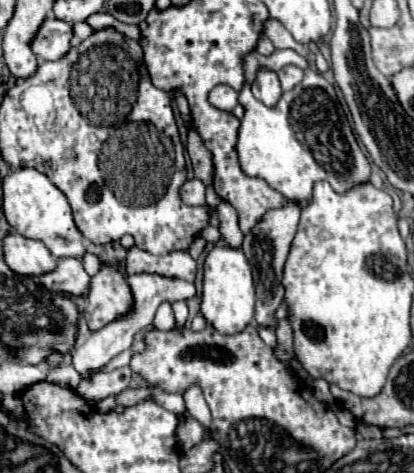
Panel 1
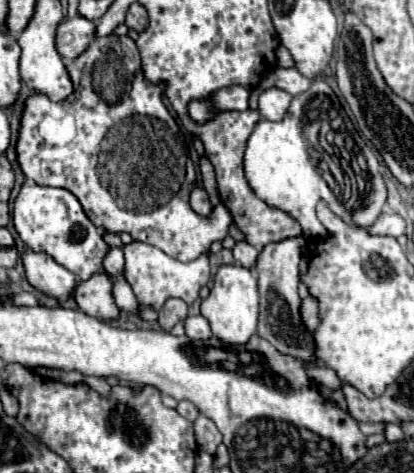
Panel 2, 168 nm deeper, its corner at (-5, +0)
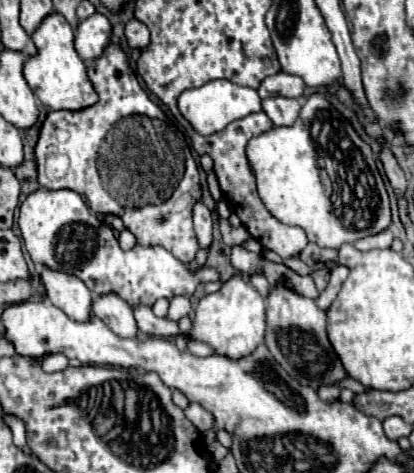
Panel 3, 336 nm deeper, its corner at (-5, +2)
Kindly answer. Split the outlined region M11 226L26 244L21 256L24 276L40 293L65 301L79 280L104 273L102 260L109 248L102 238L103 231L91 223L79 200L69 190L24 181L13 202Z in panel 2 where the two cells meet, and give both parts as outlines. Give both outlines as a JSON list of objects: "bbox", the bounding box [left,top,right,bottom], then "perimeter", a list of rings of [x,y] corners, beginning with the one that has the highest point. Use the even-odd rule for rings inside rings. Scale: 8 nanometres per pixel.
[{"bbox":[11,181,109,280],"perimeter":[[[24,181],[13,202],[11,226],[26,247],[35,252],[47,252],[55,262],[76,274],[79,280],[104,273],[102,260],[109,248],[102,238],[103,231],[91,223],[79,200],[69,190]]]},{"bbox":[21,247,78,301],"perimeter":[[[26,247],[21,261],[28,283],[46,296],[65,301],[78,284],[78,276],[55,262],[47,252],[35,252]]]}]

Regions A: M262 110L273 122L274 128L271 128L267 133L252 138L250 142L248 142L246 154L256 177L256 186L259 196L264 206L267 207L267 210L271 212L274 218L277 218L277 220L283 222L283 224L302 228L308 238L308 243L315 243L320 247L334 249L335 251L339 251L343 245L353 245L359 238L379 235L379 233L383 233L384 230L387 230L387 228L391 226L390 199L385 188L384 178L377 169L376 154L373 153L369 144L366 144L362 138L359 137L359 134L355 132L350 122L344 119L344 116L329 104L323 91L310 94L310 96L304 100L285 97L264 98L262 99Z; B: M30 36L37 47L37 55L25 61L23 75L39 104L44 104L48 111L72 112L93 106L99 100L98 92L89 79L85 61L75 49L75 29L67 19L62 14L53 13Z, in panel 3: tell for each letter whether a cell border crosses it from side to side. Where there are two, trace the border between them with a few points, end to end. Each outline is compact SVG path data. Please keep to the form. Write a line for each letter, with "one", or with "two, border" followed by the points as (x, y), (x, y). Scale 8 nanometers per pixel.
A: two, border (303, 100), (298, 116), (290, 125), (274, 127)
B: one

